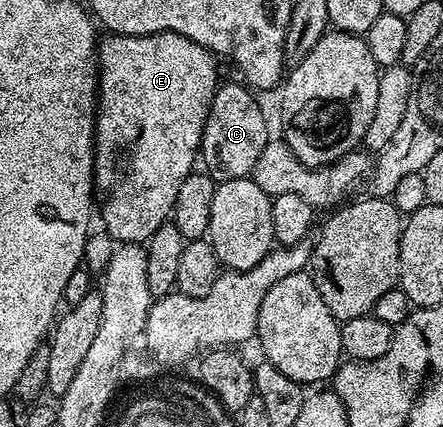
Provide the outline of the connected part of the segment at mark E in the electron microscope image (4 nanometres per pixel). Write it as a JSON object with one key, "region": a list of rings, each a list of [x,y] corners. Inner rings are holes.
{"region":[[[111,34],[107,39],[100,41],[97,46],[99,60],[99,92],[95,108],[95,194],[97,206],[103,209],[103,226],[116,239],[116,243],[134,242],[146,243],[147,239],[161,228],[163,222],[172,217],[177,192],[181,192],[181,184],[185,184],[185,176],[189,176],[197,166],[200,157],[199,145],[205,128],[205,120],[209,116],[209,108],[213,104],[216,86],[220,85],[221,77],[215,71],[216,55],[201,44],[189,40],[180,34]]]}

